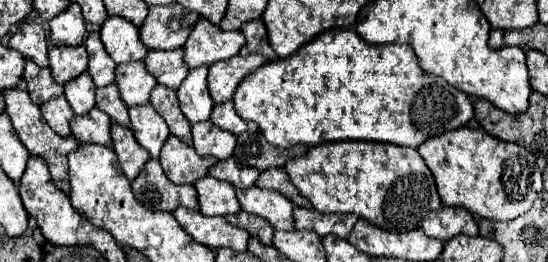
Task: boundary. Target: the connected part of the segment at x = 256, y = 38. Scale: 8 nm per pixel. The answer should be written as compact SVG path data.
M250 20L246 22L242 28L242 34L246 36L246 46L240 50L240 54L252 54L252 52L258 52L258 54L264 54L268 60L276 60L276 52L270 48L268 44L268 36L266 36L266 26L262 20Z

